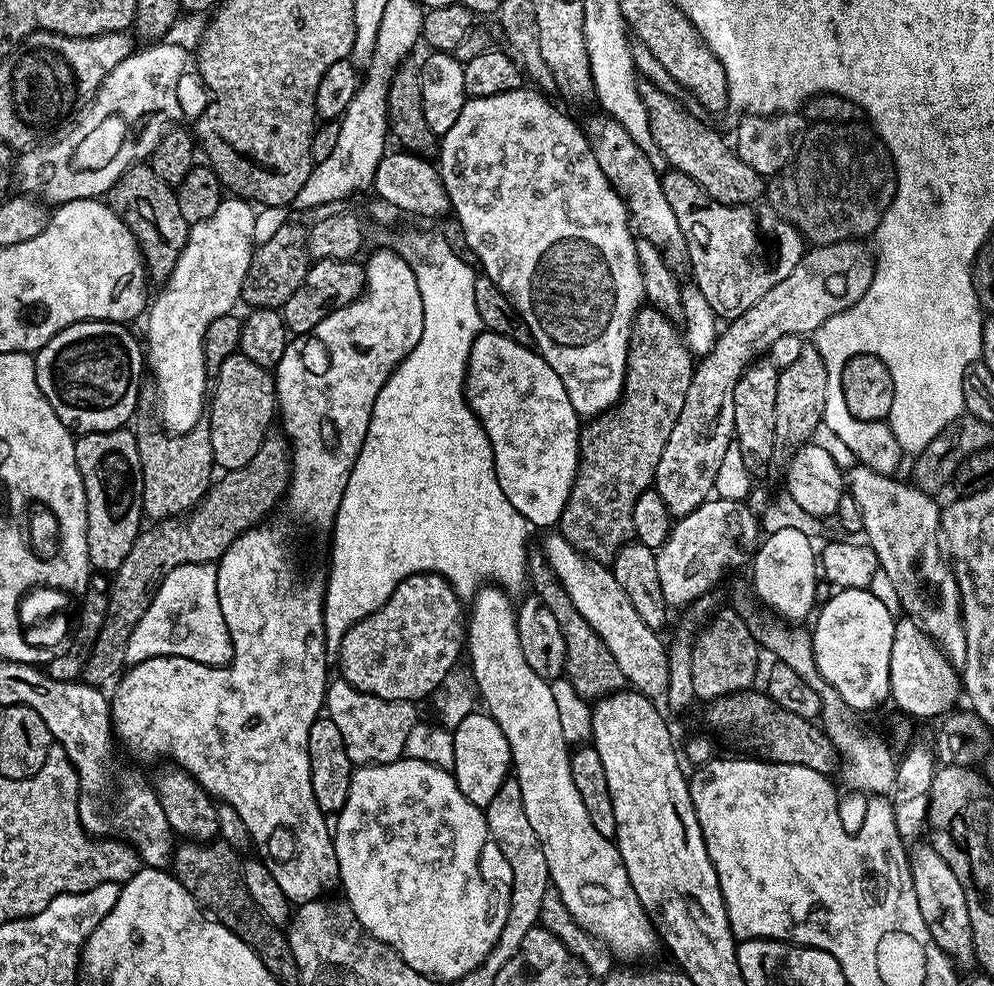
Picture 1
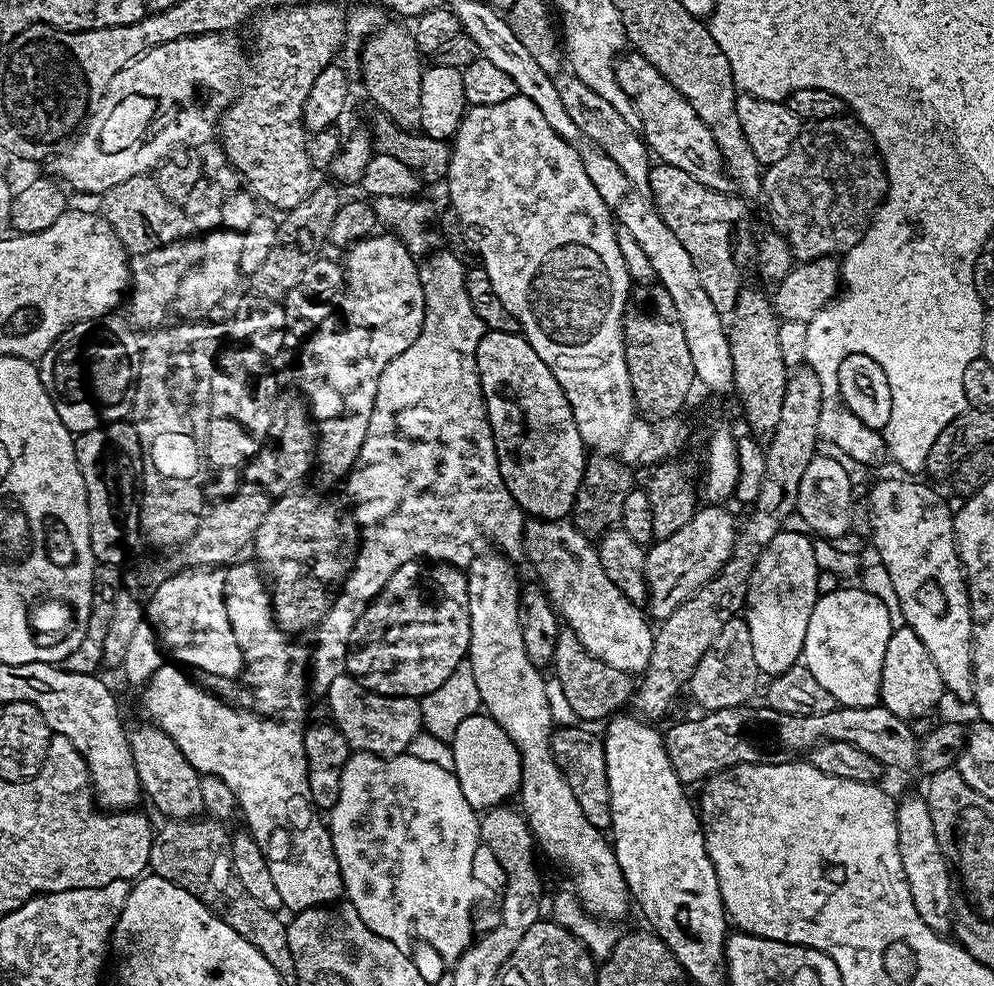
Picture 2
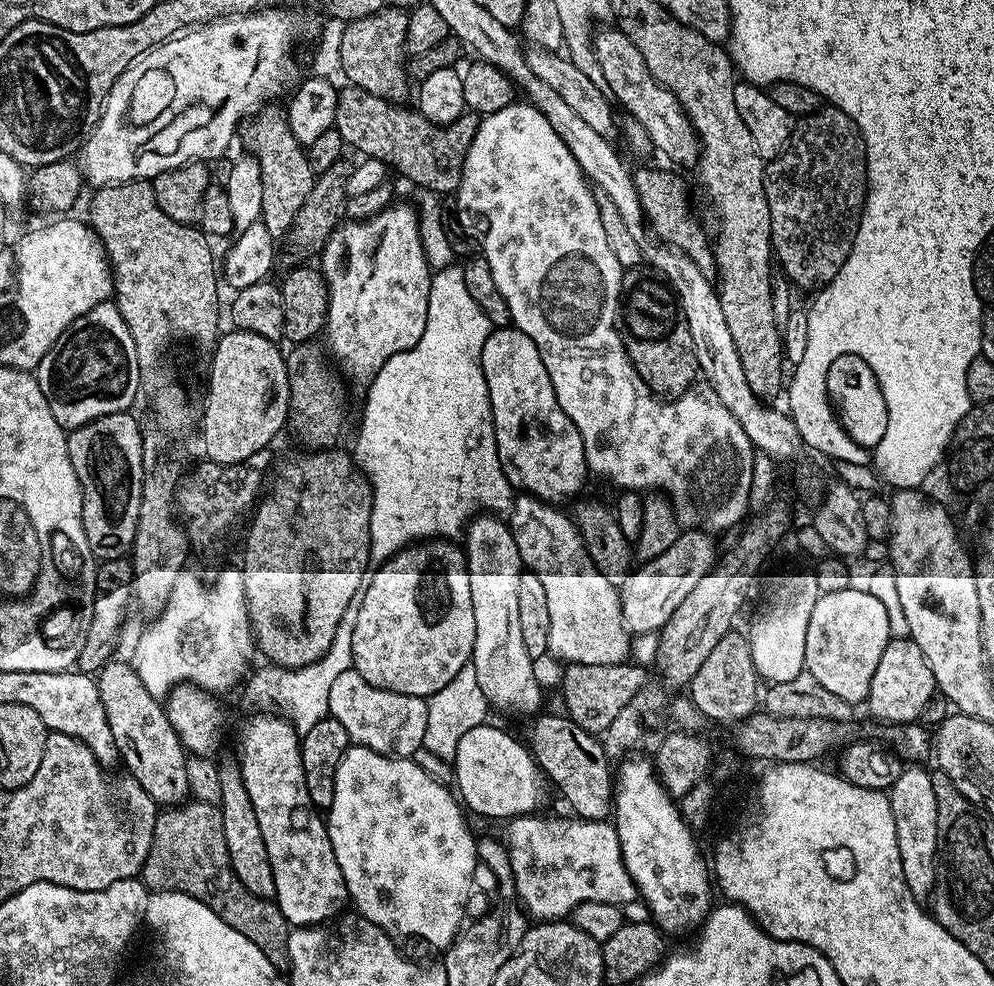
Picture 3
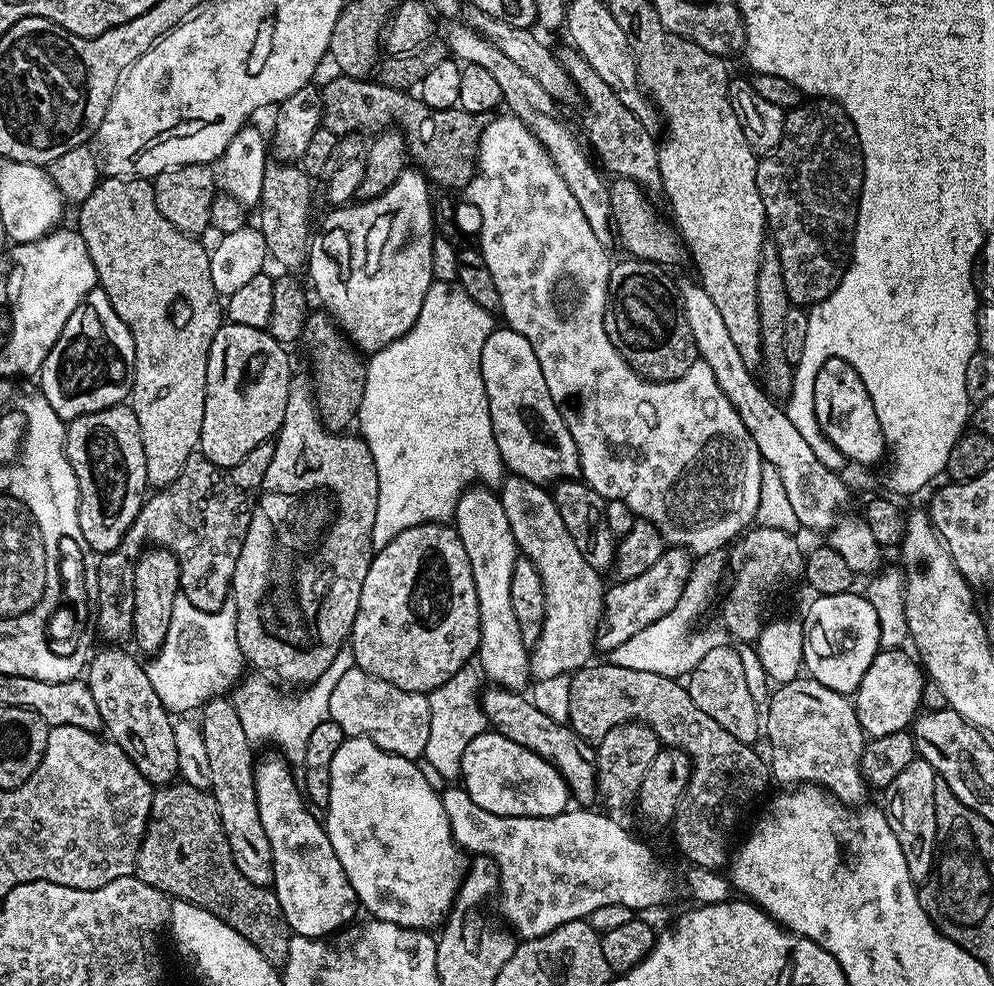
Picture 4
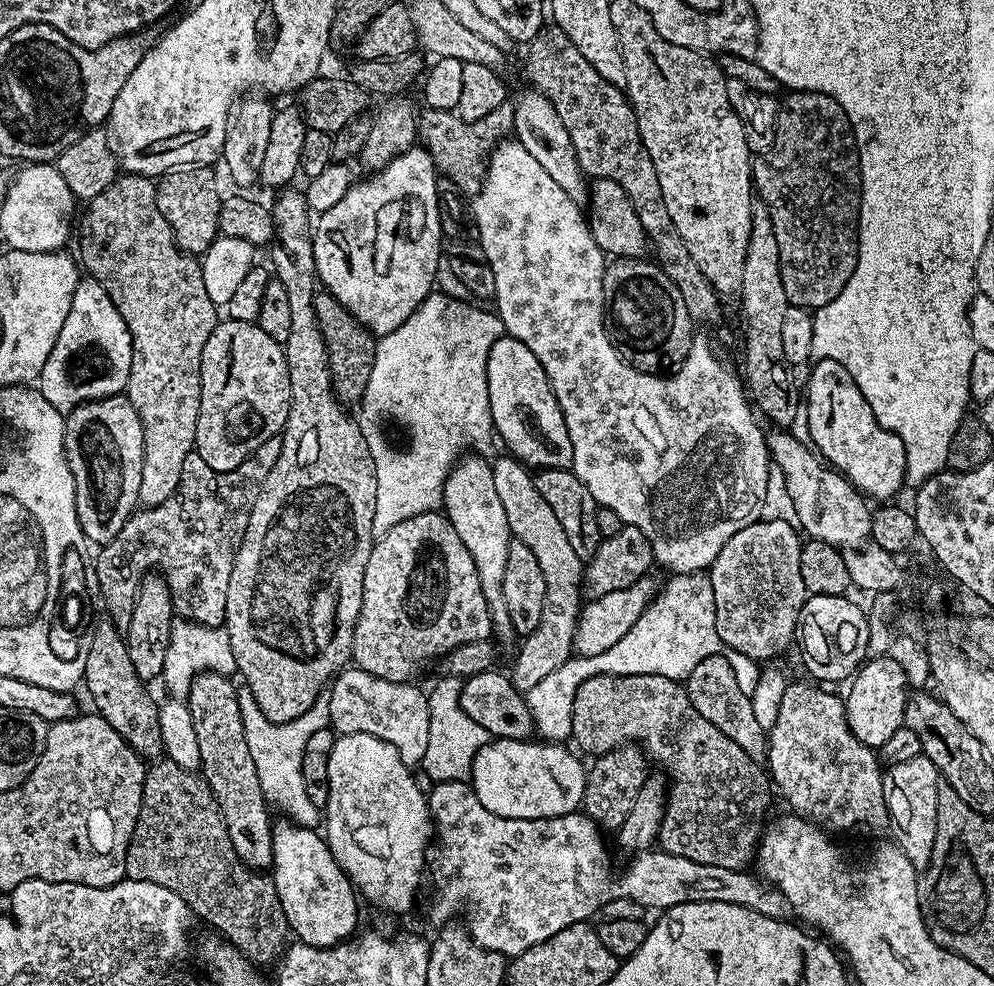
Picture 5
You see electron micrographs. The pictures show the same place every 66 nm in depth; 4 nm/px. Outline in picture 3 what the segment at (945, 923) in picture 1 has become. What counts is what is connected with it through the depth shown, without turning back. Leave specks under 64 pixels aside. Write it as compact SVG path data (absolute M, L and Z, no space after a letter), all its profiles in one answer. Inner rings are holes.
M924 766L905 767L898 782L894 782L890 789L894 830L898 838L898 854L902 858L902 874L906 878L906 886L914 894L914 898L921 902L927 901L933 895L938 884L938 876L936 880L936 868L938 872L936 850L938 801L934 799L932 772L926 769L927 767Z

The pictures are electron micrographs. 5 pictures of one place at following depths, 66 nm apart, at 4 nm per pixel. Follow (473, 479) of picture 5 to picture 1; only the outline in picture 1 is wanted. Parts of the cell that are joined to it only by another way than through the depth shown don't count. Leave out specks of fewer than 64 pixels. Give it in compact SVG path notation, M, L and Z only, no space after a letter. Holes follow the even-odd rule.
M484 586L481 587L480 591L470 601L470 615L466 620L466 660L468 656L469 662L472 663L472 670L470 669L471 679L474 681L474 687L479 699L482 701L482 704L485 704L483 707L486 709L487 715L492 716L494 722L498 722L498 726L502 726L502 734L506 734L506 742L512 751L511 771L514 773L514 778L522 790L522 806L526 806L526 819L529 820L530 826L534 826L534 834L538 834L538 842L542 846L542 854L546 854L546 866L548 867L548 879L551 887L562 898L562 902L566 902L566 910L570 910L574 922L578 922L578 926L582 926L596 940L599 940L601 944L605 944L608 951L612 953L617 961L643 961L640 960L643 956L652 956L655 954L656 948L659 949L661 947L660 938L656 935L656 928L650 922L642 902L638 902L638 894L634 894L634 886L630 886L630 874L626 874L626 866L622 862L620 852L616 849L615 843L609 837L598 834L598 830L594 830L594 826L590 822L590 814L582 803L582 794L578 794L578 786L574 786L572 755L570 747L568 748L568 740L564 737L564 720L560 717L560 704L556 701L555 694L552 693L553 685L549 681L543 680L538 674L534 674L534 669L526 663L526 657L522 654L522 646L518 642L516 608L508 600L511 600L509 593L505 592L503 588L499 586Z

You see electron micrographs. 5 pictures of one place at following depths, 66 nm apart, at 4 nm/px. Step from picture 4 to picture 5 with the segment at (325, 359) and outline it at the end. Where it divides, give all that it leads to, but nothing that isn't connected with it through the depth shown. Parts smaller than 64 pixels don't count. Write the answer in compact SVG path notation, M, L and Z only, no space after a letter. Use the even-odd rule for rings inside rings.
M326 290L317 291L314 310L324 345L328 347L328 365L332 371L332 386L336 399L345 406L359 405L364 398L366 382L370 382L377 337L363 328L358 318L354 318L354 314L350 314L350 310L346 310L346 306L342 306L342 302L338 302L338 298L334 298L334 294Z

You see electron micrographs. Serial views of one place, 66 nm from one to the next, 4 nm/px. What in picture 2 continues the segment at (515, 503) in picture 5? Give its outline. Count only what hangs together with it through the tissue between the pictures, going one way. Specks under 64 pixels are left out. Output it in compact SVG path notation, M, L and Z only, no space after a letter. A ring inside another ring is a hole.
M529 519L524 525L524 556L532 563L533 570L540 575L537 576L539 583L543 584L548 592L552 606L562 617L563 623L571 628L577 642L591 656L614 666L614 670L622 670L629 674L642 674L648 669L652 653L653 625L646 619L645 613L633 604L630 598L626 598L626 594L622 594L622 590L618 590L618 586L614 586L610 578L606 578L606 570L602 570L597 545L578 531L575 523L564 520Z

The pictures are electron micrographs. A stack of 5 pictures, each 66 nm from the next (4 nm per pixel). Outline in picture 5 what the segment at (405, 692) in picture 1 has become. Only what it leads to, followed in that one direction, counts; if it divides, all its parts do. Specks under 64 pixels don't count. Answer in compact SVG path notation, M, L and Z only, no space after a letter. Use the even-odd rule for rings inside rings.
M437 510L426 514L418 514L414 518L406 518L406 522L398 522L398 526L391 528L388 533L379 537L373 543L370 550L370 558L366 562L366 574L362 578L362 610L358 614L358 622L352 639L350 660L355 667L364 672L374 674L378 678L386 678L390 682L402 684L416 678L412 676L419 674L420 667L427 660L432 660L435 656L440 656L440 658L447 657L448 653L458 646L468 642L487 640L492 635L492 619L486 602L486 594L482 594L482 582L478 580L478 566L474 566L474 558L470 558L470 550L466 550L466 545L462 543L462 538L458 538L458 533L454 531L454 526L449 522L443 511Z

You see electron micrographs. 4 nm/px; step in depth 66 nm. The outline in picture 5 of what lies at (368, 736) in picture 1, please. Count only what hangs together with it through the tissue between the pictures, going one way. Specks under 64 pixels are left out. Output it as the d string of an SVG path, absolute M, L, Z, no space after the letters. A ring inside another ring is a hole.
M355 666L345 667L331 681L327 693L330 725L345 736L359 732L374 734L374 738L390 742L404 764L419 765L426 754L426 742L430 742L430 710L425 689L415 688L414 685L412 682L390 682Z

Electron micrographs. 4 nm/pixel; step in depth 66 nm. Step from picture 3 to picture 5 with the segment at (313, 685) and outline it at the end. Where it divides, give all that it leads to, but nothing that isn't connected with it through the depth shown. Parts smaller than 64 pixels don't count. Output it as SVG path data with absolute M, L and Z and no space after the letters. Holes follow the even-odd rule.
M240 690L237 691L236 697L238 698L238 710L242 710L242 730L246 734L246 746L250 746L250 758L254 758L254 770L258 770L258 782L262 782L265 800L269 805L276 807L277 804L284 811L281 813L292 823L300 824L303 828L315 829L319 820L321 823L322 812L321 809L314 806L314 802L310 802L310 798L306 795L306 786L302 782L302 750L306 750L306 741L317 730L322 730L330 725L330 702L327 695L321 694L314 702L314 706L310 706L310 710L306 710L298 718L281 724L275 724L265 718L252 692Z

